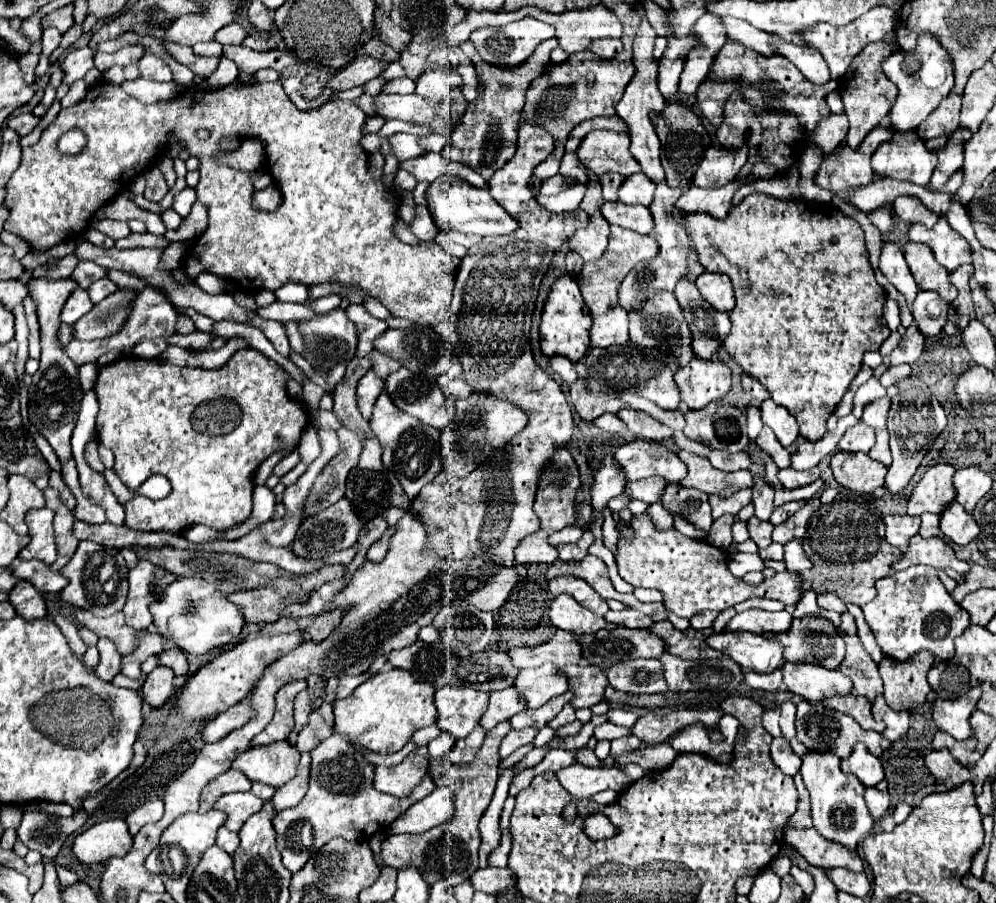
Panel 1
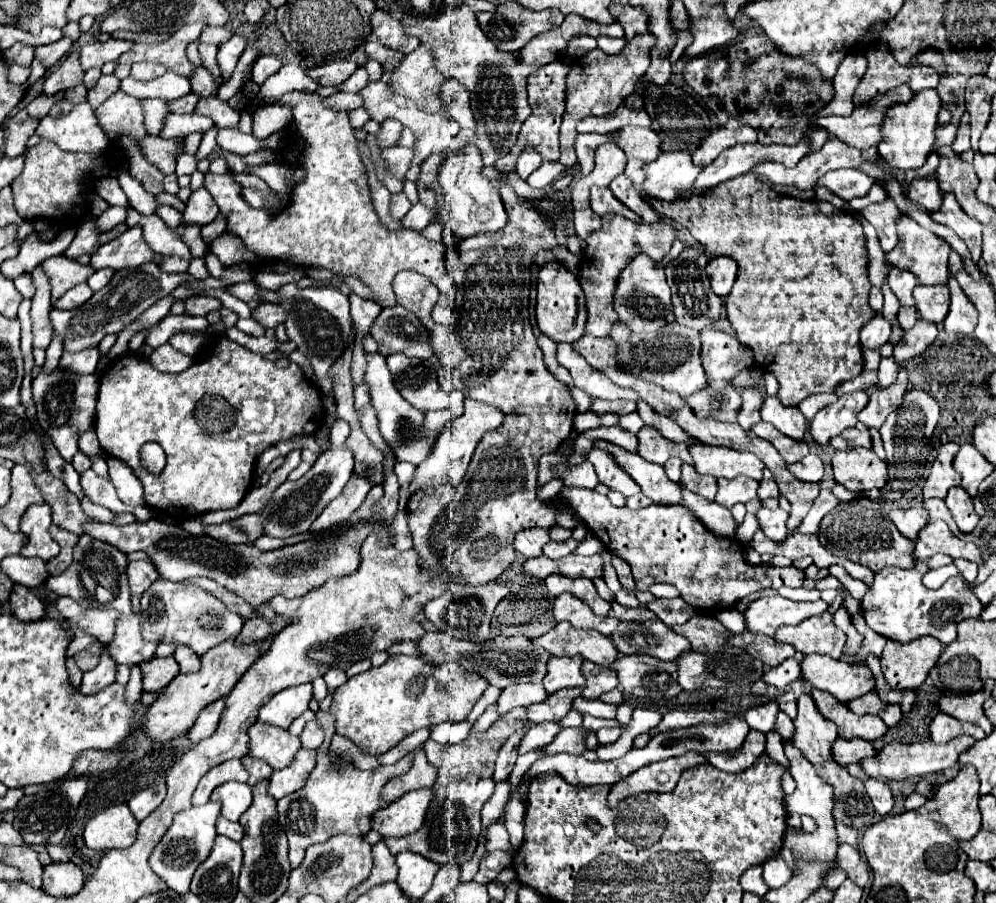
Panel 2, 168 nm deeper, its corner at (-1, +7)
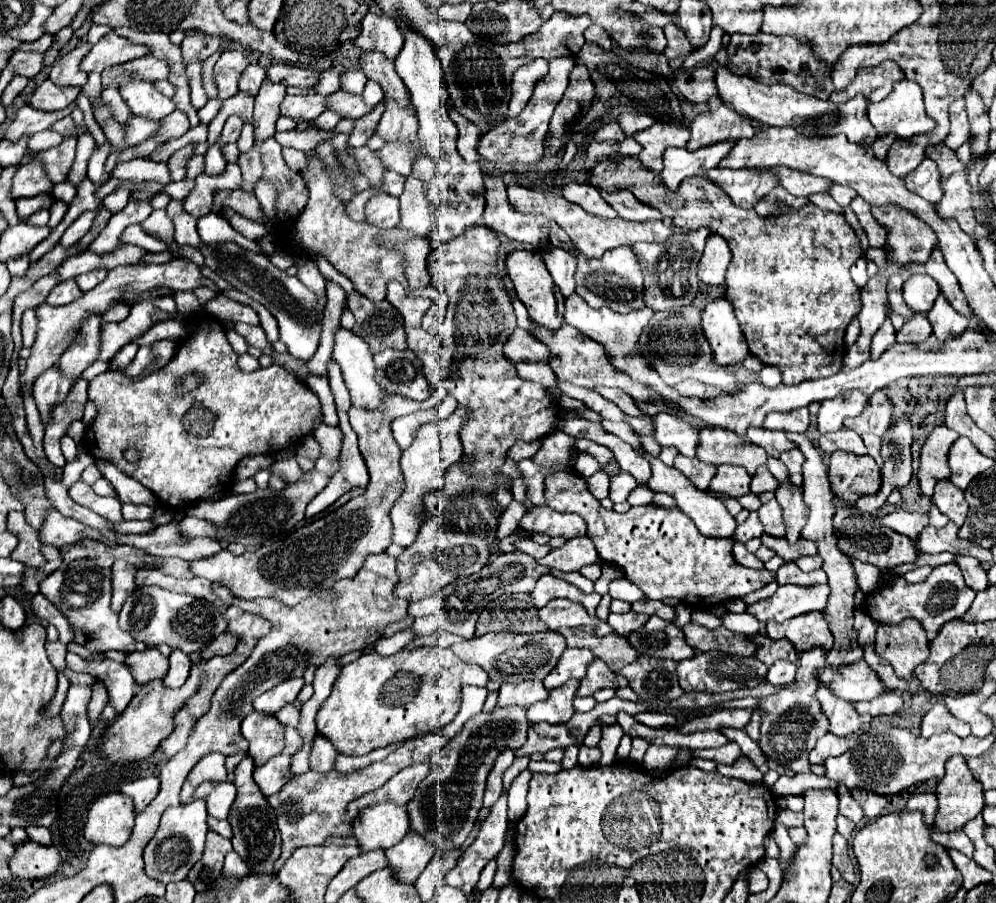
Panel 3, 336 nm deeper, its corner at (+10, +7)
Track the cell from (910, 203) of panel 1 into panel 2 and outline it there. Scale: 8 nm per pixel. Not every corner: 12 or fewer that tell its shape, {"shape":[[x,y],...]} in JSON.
{"shape":[[937,175],[917,177],[907,197],[927,211],[939,211],[943,195]]}

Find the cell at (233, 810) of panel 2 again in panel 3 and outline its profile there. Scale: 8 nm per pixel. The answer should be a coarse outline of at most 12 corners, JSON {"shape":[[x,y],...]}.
{"shape":[[230,781],[202,783],[196,795],[208,815],[226,819],[236,799]]}

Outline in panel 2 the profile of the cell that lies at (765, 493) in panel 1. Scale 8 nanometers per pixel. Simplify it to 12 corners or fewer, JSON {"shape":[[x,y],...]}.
{"shape":[[769,469],[763,471],[759,499],[779,497],[777,483]]}

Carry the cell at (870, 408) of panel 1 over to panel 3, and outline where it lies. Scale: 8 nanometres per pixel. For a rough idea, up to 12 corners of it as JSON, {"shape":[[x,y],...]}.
{"shape":[[884,391],[868,399],[844,427],[880,437],[892,423],[892,403]]}

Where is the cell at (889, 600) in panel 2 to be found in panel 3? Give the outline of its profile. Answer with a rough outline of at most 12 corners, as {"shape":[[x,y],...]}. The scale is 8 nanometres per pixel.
{"shape":[[958,565],[936,567],[924,583],[884,575],[866,595],[876,623],[912,617],[934,637],[960,619],[976,593]]}

